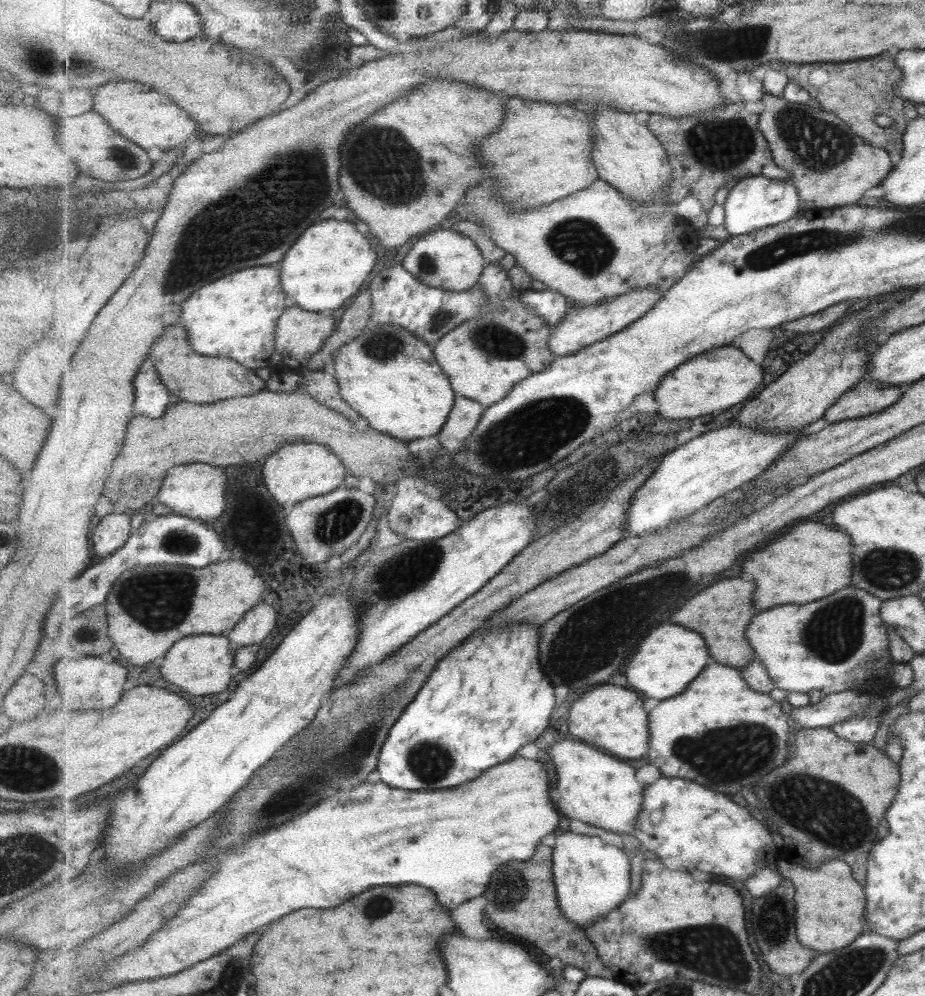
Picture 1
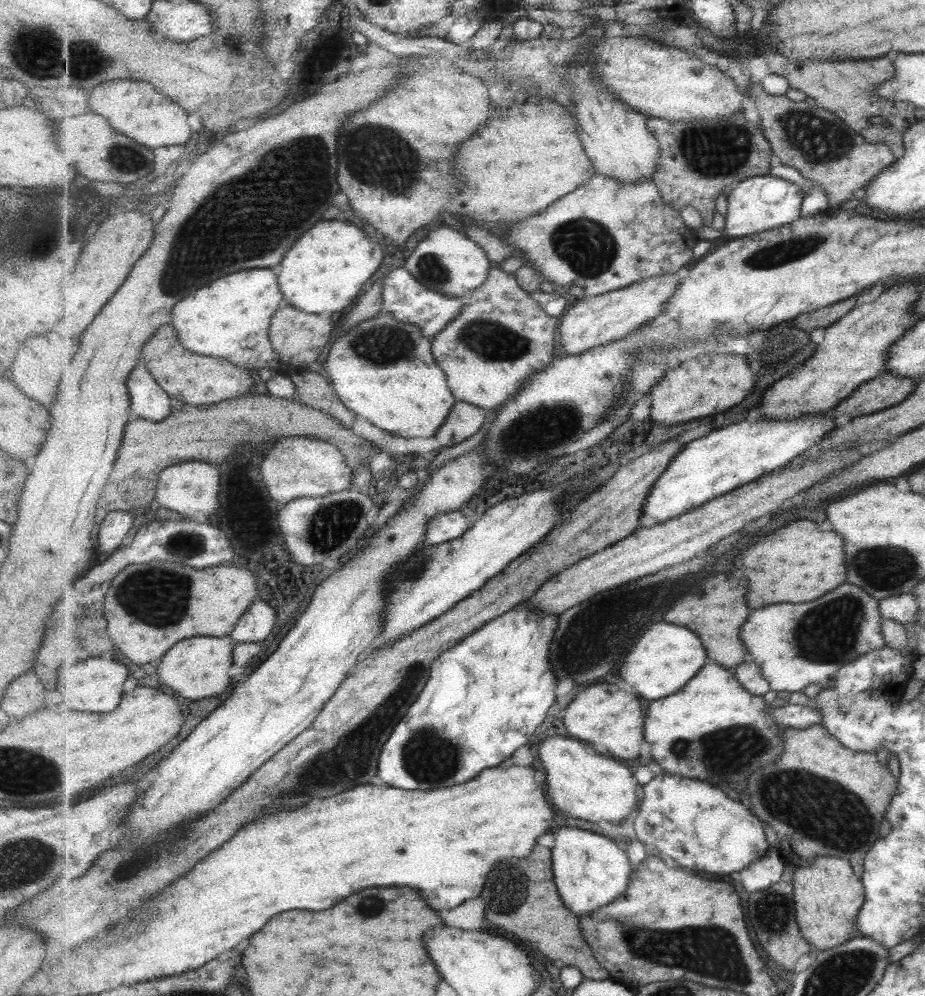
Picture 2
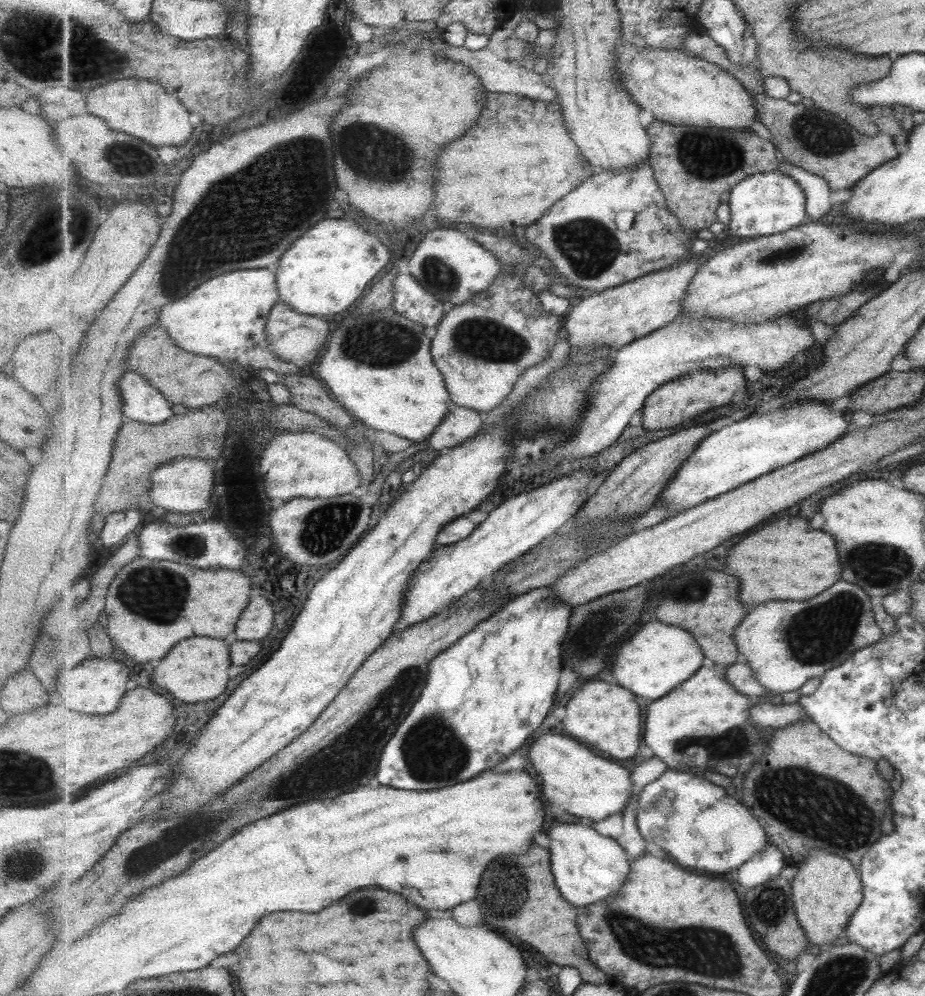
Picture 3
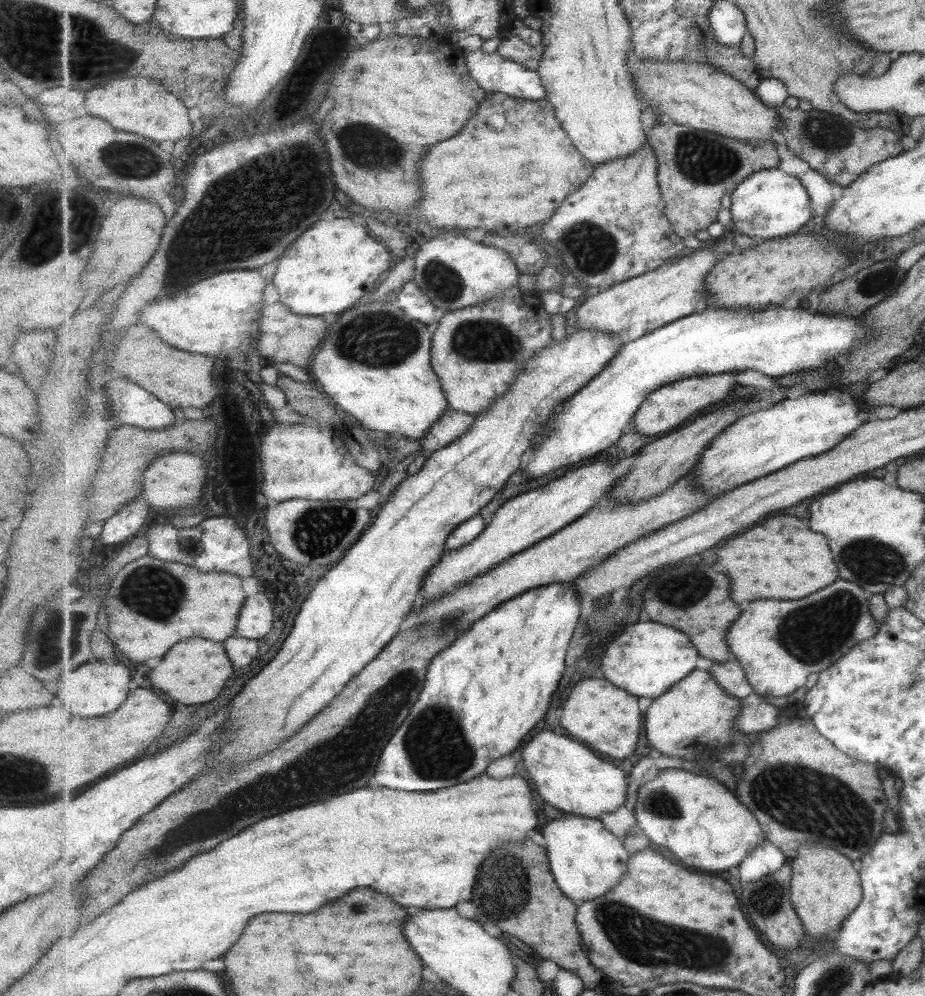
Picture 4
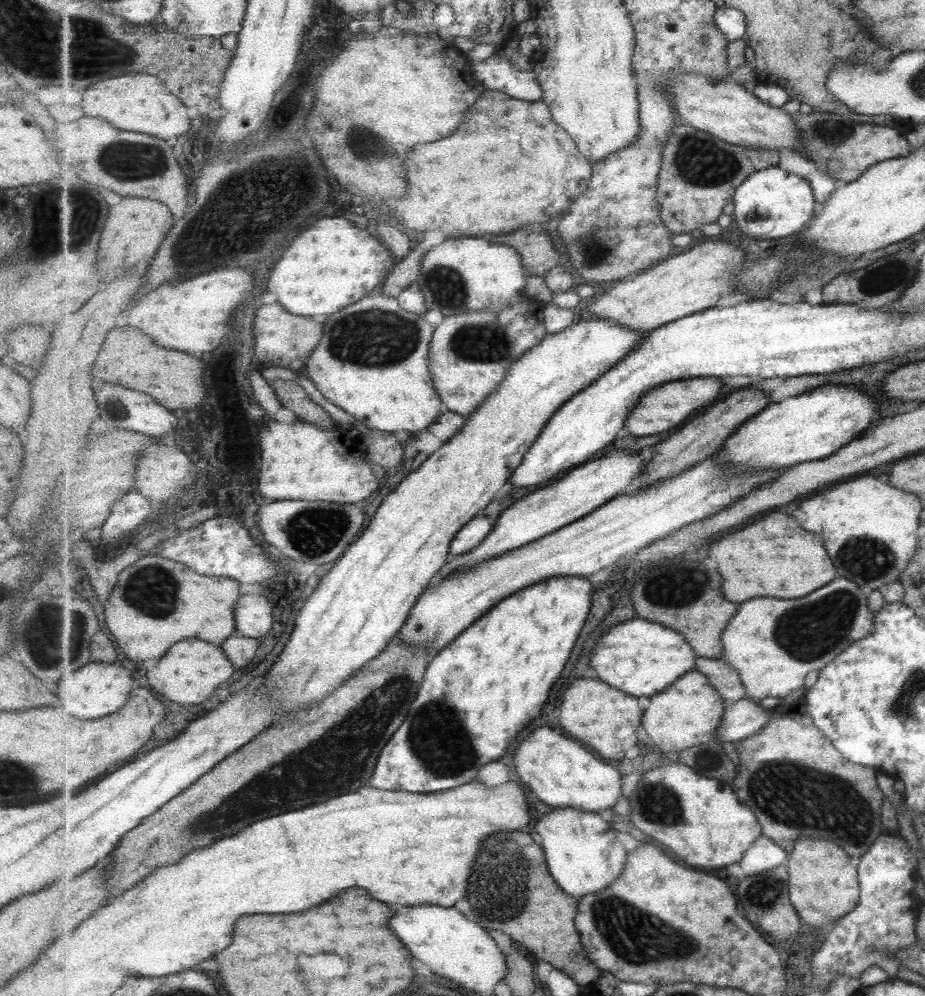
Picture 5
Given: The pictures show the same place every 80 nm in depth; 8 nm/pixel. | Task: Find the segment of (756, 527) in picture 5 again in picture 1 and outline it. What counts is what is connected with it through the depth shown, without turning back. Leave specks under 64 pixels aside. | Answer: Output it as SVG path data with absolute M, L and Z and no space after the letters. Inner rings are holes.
M809 522L785 530L777 542L769 542L761 554L747 558L749 566L757 568L763 576L755 592L755 606L769 610L783 604L809 604L823 600L853 582L853 540L845 532L831 530L821 522Z

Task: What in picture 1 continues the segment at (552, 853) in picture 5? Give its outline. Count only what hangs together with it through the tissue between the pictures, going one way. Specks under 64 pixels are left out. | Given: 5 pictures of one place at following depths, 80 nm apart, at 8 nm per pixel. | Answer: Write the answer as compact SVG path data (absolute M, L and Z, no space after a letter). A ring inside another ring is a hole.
M571 830L556 835L553 841L554 878L560 899L560 909L563 910L565 918L585 930L585 926L588 926L590 922L595 922L598 918L619 908L628 899L631 894L632 860L625 855L623 850L606 844L595 835L577 834Z

